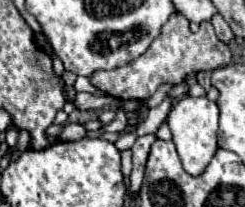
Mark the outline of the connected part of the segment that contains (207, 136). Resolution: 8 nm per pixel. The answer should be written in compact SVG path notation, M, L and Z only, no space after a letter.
M186 96L172 106L168 114L168 126L170 126L172 142L176 144L184 170L192 176L200 176L204 168L208 166L208 162L212 160L214 152L218 150L218 106L216 102L210 102L206 96L204 98Z

